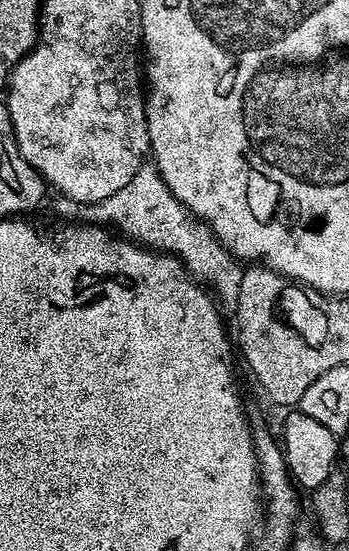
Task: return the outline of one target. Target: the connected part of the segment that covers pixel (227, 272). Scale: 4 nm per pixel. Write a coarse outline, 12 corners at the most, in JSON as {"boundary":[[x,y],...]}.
{"boundary":[[143,165],[87,222],[214,287],[233,318],[243,262]]}

